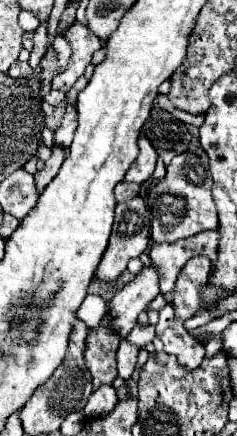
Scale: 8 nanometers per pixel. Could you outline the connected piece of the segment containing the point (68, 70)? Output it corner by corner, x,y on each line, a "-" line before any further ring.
74,24
72,32
68,32
68,40
72,44
72,56
68,60
68,66
52,80
52,88
62,92
68,92
74,86
74,82
84,74
86,64
92,60
92,54
102,48
102,42
92,36
84,24

